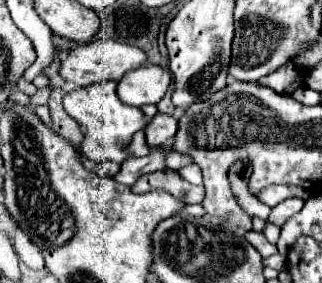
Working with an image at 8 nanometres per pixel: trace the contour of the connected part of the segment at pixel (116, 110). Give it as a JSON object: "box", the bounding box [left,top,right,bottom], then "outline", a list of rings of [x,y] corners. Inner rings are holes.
{"box":[63,81,147,164],"outline":[[[115,81],[93,83],[89,87],[79,87],[71,93],[65,93],[63,97],[63,109],[81,125],[81,131],[83,131],[81,151],[95,163],[113,161],[122,164],[129,157],[125,147],[131,141],[133,133],[143,129],[147,123],[141,109],[129,107],[119,101],[115,93],[115,85],[117,85]]]}

